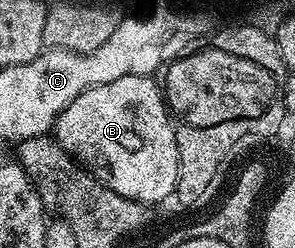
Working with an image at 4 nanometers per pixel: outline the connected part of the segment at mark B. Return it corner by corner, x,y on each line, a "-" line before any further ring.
149,75
120,77
120,81
108,81
108,85
96,85
58,115
52,132
53,138
73,159
77,159
98,182
120,197
138,203
152,205
160,193
171,191
178,185
178,146
174,136
172,116
167,108
163,92

